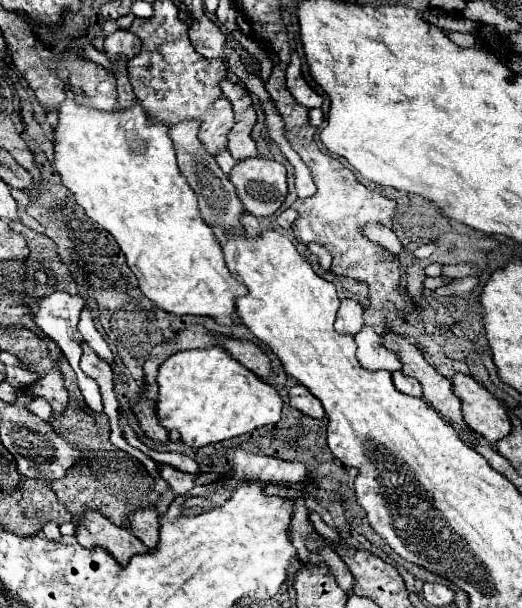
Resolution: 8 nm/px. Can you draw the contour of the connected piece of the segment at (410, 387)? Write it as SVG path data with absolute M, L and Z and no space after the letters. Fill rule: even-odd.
M401 371L393 373L393 385L397 391L405 393L405 395L413 395L413 397L423 397L423 391L421 391L421 385L409 377L405 377Z

